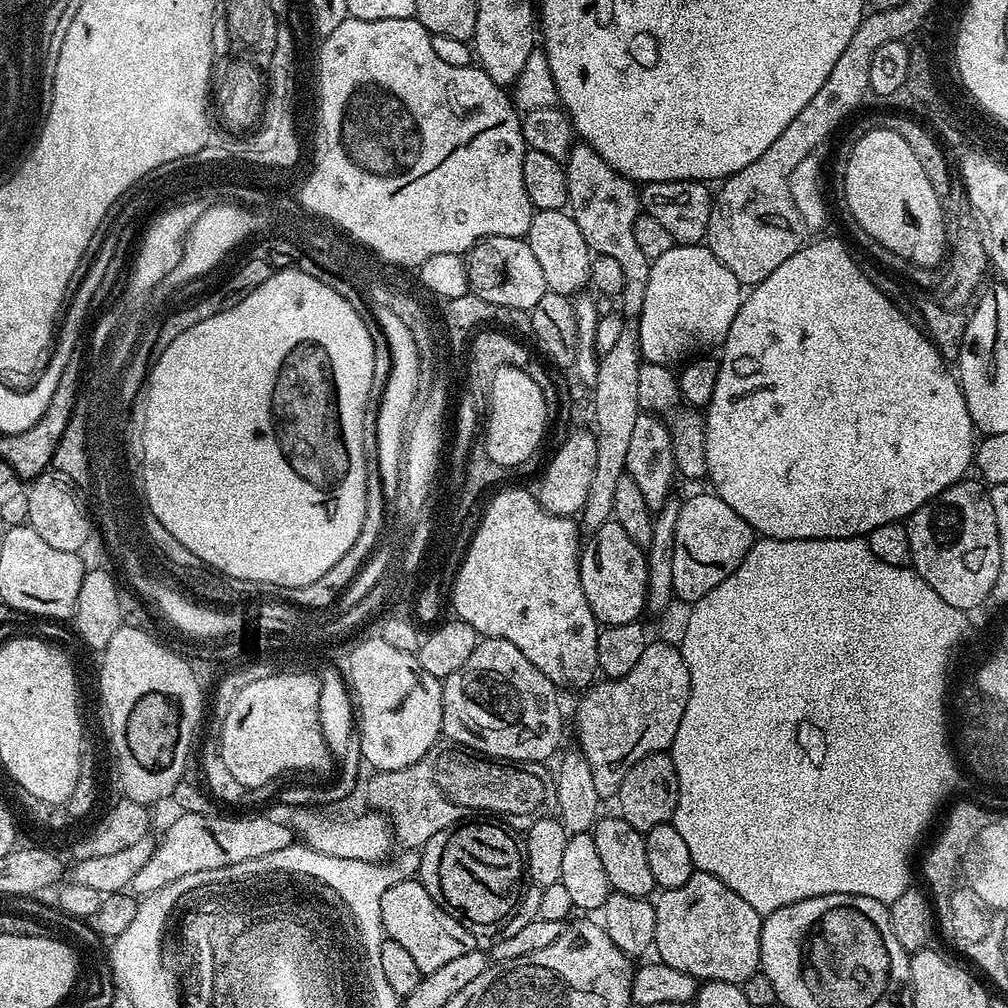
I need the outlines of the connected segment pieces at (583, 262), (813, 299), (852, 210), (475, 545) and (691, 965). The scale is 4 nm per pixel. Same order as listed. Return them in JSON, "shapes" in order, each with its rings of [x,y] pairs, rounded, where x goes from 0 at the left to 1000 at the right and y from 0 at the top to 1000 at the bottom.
{"shapes":[[[[561,207],[531,209],[527,216],[526,228],[522,235],[524,243],[538,267],[545,289],[559,294],[572,293],[586,277],[587,249],[566,211]]],[[[810,238],[807,242],[799,241],[788,252],[784,252],[784,256],[780,256],[780,260],[776,260],[776,264],[772,264],[772,268],[768,268],[768,272],[764,272],[764,276],[760,276],[754,282],[749,283],[745,287],[746,290],[737,295],[732,312],[728,315],[728,319],[724,319],[724,331],[720,331],[716,344],[712,349],[712,364],[710,366],[710,378],[708,379],[708,387],[706,393],[701,399],[698,414],[698,442],[700,444],[700,462],[702,470],[701,479],[704,481],[705,487],[709,491],[716,494],[716,498],[720,498],[720,502],[724,502],[724,506],[728,506],[728,510],[736,510],[736,514],[740,514],[740,518],[745,522],[747,529],[753,530],[755,533],[763,536],[838,536],[844,532],[850,534],[860,533],[861,529],[871,526],[871,522],[879,522],[880,520],[888,520],[890,518],[900,517],[907,506],[911,506],[918,498],[927,495],[932,488],[937,488],[942,481],[950,480],[953,476],[961,471],[961,466],[966,460],[966,449],[970,439],[970,430],[964,424],[964,416],[962,415],[962,407],[958,403],[958,395],[956,389],[952,385],[951,376],[942,366],[941,358],[930,347],[928,341],[912,324],[908,325],[891,307],[885,303],[885,298],[873,286],[865,283],[865,278],[845,259],[845,254],[841,251],[841,246],[833,238]]],[[[871,125],[852,138],[837,167],[837,198],[842,212],[865,242],[875,238],[906,259],[925,262],[933,254],[933,209],[917,178],[915,161],[903,149],[903,141],[882,125]]],[[[504,484],[501,488],[494,489],[485,498],[484,505],[481,506],[480,513],[477,514],[476,521],[473,522],[472,529],[468,532],[468,537],[466,535],[463,537],[459,555],[455,557],[455,563],[452,564],[451,572],[446,579],[448,599],[452,602],[451,610],[455,614],[470,621],[470,625],[477,632],[510,637],[510,641],[514,641],[514,645],[518,645],[518,649],[522,649],[522,653],[526,653],[526,657],[530,657],[530,661],[534,661],[534,665],[538,665],[538,669],[542,669],[542,673],[546,673],[546,677],[556,685],[560,685],[560,683],[582,684],[593,671],[593,631],[596,624],[585,605],[585,597],[581,597],[581,589],[577,589],[577,577],[575,576],[577,532],[575,534],[574,531],[576,532],[576,529],[573,527],[573,520],[570,515],[546,510],[538,503],[533,493],[529,489],[527,492],[520,484]]],[[[690,863],[677,879],[660,881],[650,890],[651,898],[651,936],[649,944],[653,952],[670,962],[679,963],[689,968],[694,974],[711,972],[735,978],[741,977],[746,967],[751,967],[754,959],[754,932],[756,931],[756,910],[744,895],[732,891],[724,879],[717,877],[712,871]]]]}

